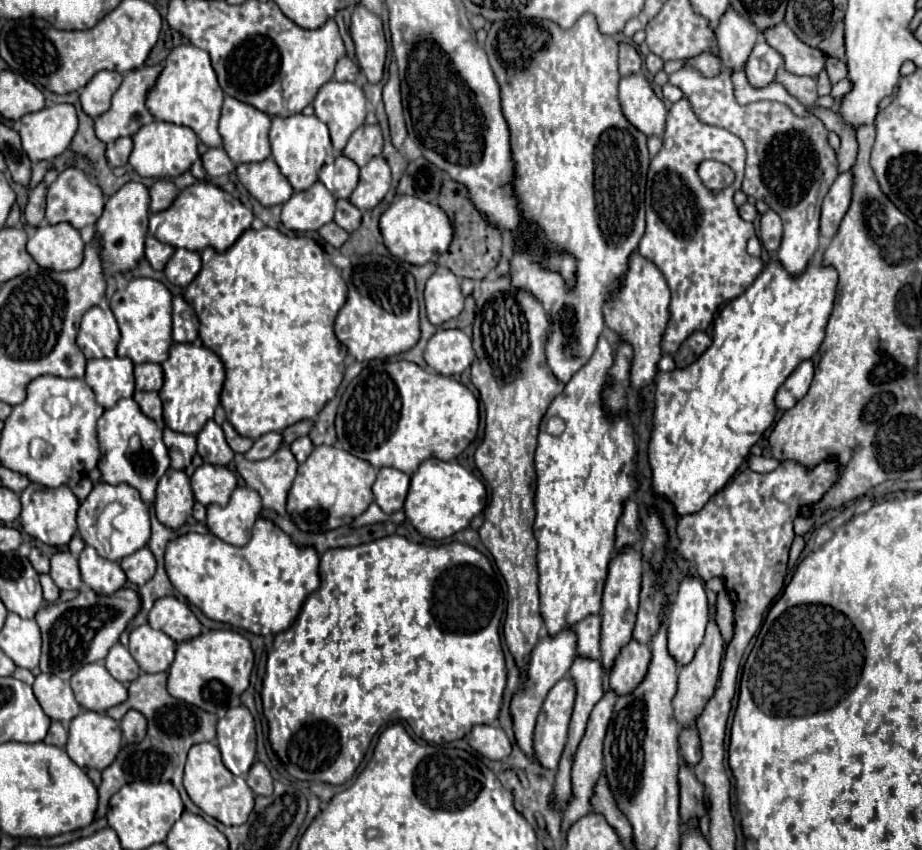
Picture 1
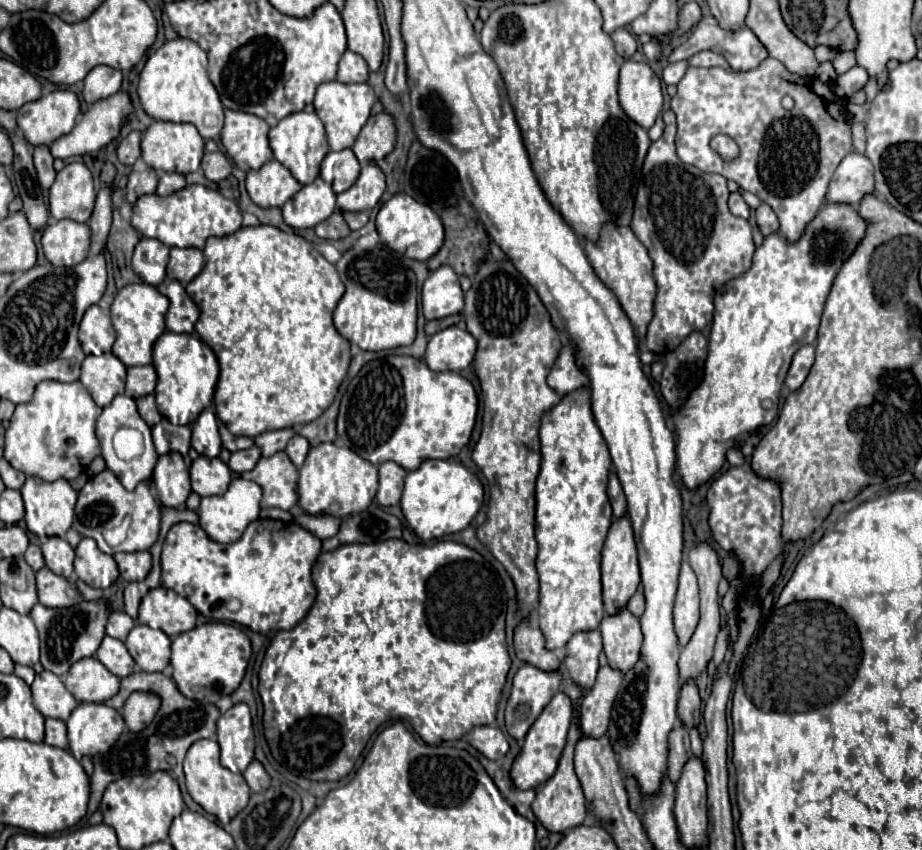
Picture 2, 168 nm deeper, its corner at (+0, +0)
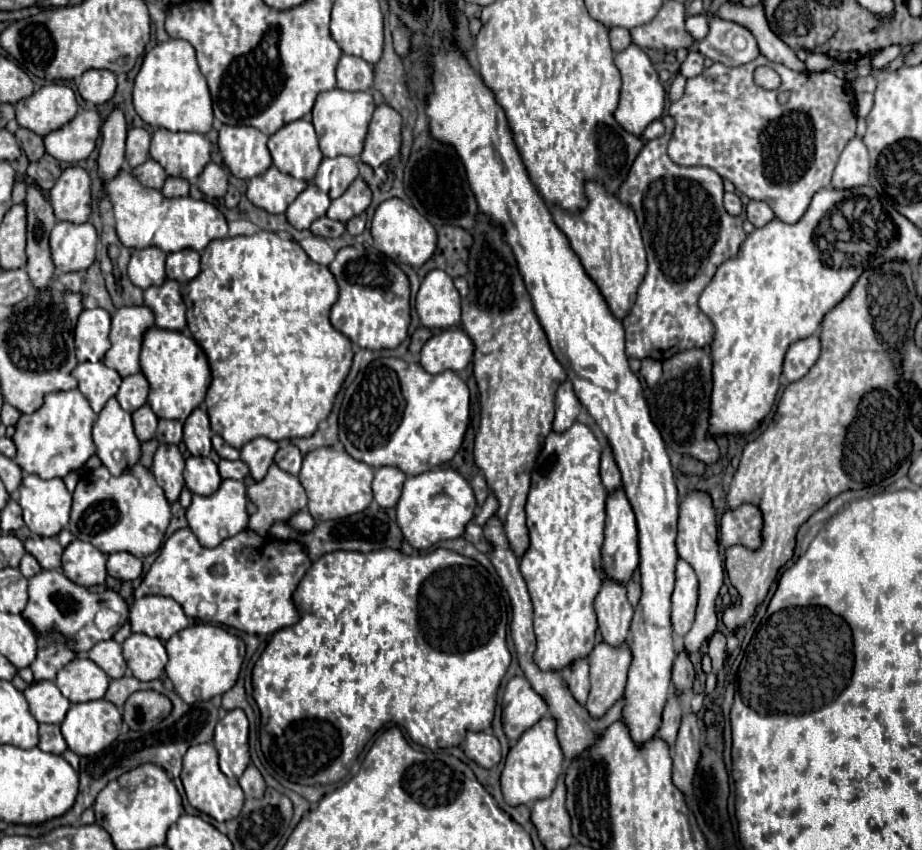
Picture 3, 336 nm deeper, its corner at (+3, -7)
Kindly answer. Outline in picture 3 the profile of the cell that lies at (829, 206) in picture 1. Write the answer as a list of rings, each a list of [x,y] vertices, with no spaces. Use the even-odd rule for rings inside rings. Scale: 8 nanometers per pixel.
[[[854,137],[842,151],[832,175],[834,189],[854,189],[868,185],[868,151],[862,139]]]

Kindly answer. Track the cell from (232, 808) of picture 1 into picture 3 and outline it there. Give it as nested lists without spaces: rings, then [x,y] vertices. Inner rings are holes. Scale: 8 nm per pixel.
[[[212,743],[194,745],[194,747],[190,747],[190,751],[186,751],[180,777],[182,777],[182,785],[186,791],[188,803],[194,809],[210,815],[216,821],[230,821],[230,819],[238,817],[238,813],[244,805],[244,791],[240,789],[240,785],[232,785],[232,781],[220,771],[218,753],[214,751]]]

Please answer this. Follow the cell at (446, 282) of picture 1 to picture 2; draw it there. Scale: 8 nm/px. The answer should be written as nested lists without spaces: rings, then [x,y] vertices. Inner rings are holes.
[[[443,264],[429,274],[421,290],[421,306],[427,320],[439,320],[463,310],[463,290],[451,266]]]

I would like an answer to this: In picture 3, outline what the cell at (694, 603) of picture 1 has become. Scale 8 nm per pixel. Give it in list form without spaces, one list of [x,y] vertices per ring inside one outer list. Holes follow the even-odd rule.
[[[678,559],[676,565],[676,587],[672,593],[672,629],[678,637],[684,637],[692,623],[698,601],[698,579],[694,569]]]

